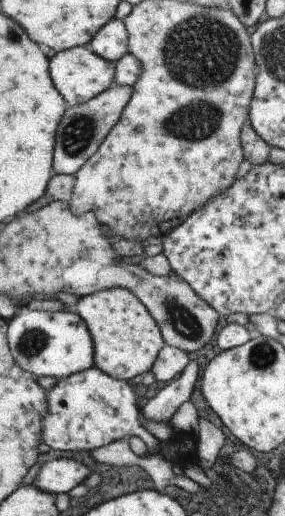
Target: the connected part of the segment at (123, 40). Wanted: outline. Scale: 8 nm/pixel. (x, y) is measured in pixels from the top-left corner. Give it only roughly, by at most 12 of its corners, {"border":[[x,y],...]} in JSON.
{"border":[[110,18],[87,43],[112,63],[126,52],[123,21]]}

